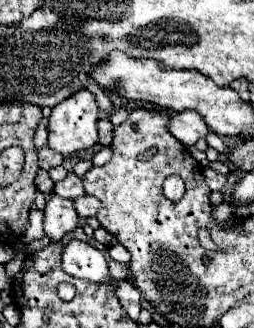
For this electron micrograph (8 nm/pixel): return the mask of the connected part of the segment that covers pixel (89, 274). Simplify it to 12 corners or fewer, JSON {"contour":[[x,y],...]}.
{"contour":[[70,240],[62,268],[70,276],[108,282],[104,254],[88,242]]}

